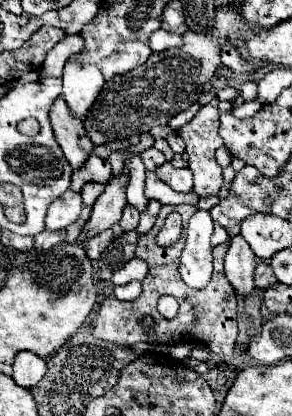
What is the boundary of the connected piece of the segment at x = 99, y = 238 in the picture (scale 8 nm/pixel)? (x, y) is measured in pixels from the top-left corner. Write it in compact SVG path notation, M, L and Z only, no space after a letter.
M107 229L107 231L95 235L93 239L89 239L89 241L85 243L85 251L87 251L89 259L99 259L101 253L109 247L111 241L113 241L113 231L111 231L111 229Z

